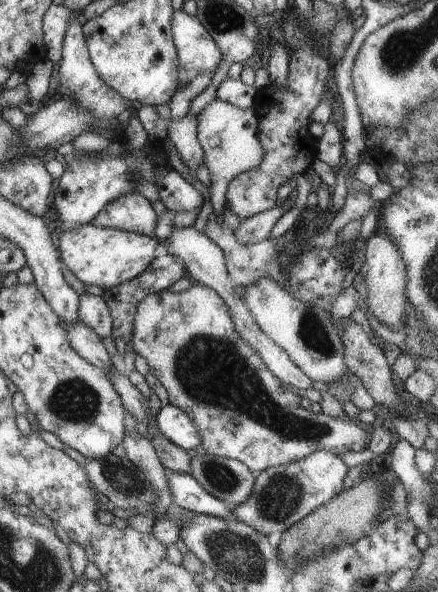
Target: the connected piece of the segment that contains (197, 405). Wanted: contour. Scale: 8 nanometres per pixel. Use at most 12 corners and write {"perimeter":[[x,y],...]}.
{"perimeter":[[195,284],[141,300],[133,350],[209,455],[261,473],[365,450],[303,409]]}

